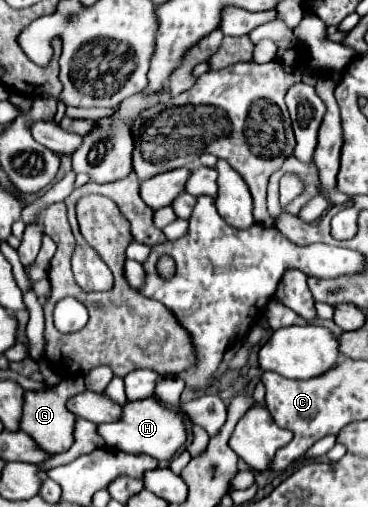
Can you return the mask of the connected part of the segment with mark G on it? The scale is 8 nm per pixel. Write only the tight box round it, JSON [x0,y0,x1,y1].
[19,374,85,454]

